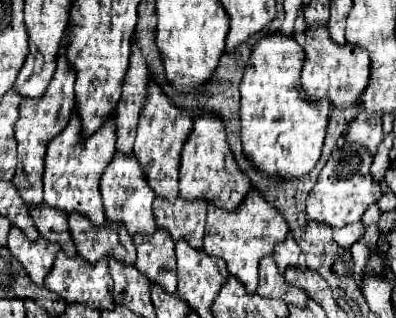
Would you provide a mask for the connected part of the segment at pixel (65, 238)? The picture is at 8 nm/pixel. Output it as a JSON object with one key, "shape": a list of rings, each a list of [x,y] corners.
{"shape":[[[42,205],[42,207],[34,207],[34,211],[30,211],[30,217],[42,239],[46,239],[50,243],[60,243],[62,251],[68,257],[76,255],[76,247],[72,243],[70,231],[68,231],[66,213],[54,211],[54,209],[48,209],[46,205]]]}

